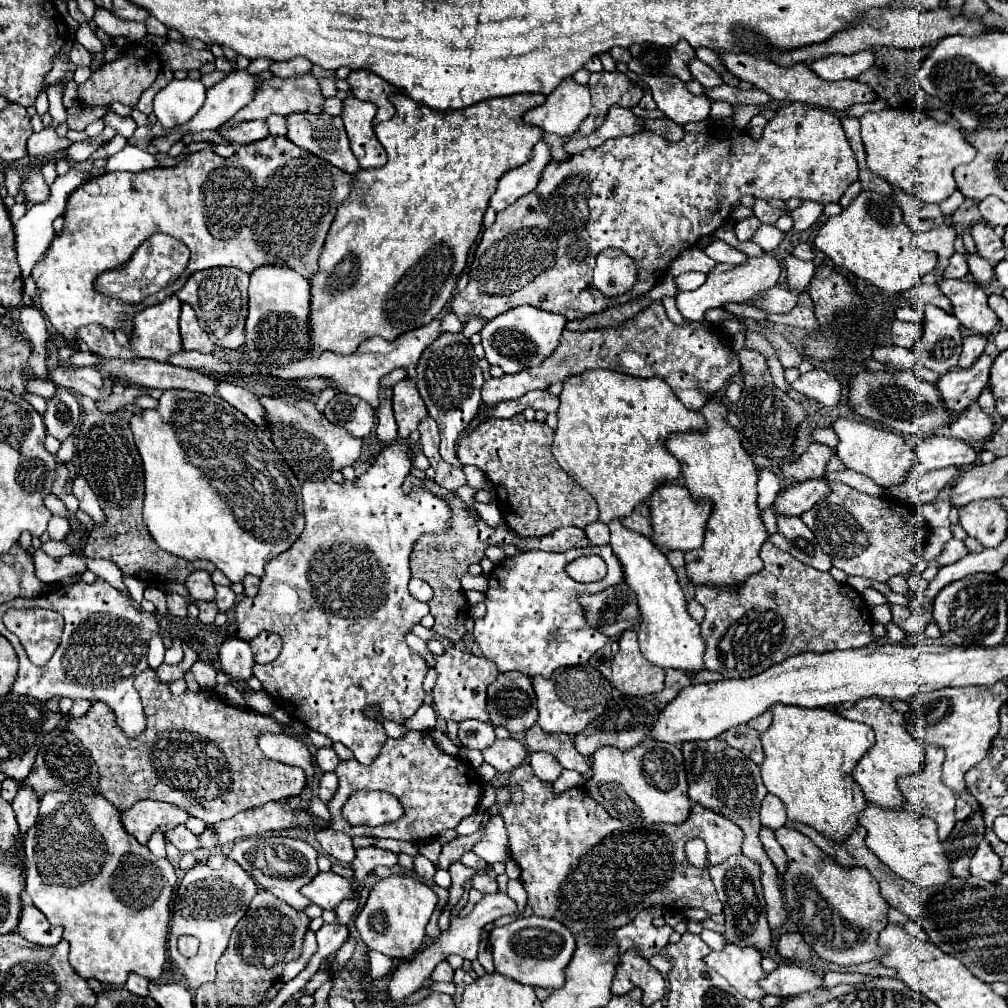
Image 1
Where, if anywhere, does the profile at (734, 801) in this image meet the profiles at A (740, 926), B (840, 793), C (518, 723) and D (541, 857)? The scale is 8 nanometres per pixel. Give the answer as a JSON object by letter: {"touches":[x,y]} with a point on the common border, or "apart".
{"A":{"touches":[762,887]},"B":{"touches":[762,779]},"C":"apart","D":{"touches":[726,818]}}

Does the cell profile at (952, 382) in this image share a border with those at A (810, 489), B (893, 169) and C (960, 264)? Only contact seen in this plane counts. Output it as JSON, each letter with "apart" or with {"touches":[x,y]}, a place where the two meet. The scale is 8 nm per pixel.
{"A":"apart","B":"apart","C":"apart"}

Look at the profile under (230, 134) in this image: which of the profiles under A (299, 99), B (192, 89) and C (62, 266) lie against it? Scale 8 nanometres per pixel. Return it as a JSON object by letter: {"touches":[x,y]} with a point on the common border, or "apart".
{"A":{"touches":[244,121]},"B":"apart","C":{"touches":[253,142]}}

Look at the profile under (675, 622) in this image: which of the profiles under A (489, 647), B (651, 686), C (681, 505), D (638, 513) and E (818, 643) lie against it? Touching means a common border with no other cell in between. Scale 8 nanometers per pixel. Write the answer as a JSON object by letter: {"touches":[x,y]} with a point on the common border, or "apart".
{"A":{"touches":[618,561]},"B":{"touches":[643,654]},"C":{"touches":[655,546]},"D":{"touches":[633,530]},"E":{"touches":[704,645]}}

